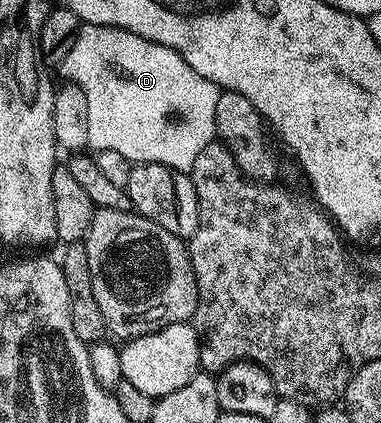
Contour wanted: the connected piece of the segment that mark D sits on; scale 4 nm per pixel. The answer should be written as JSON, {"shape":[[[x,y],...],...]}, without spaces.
{"shape":[[[83,25],[78,31],[76,40],[72,44],[72,52],[64,56],[60,67],[60,73],[63,74],[67,83],[79,86],[84,92],[84,100],[88,100],[88,140],[90,146],[95,151],[107,150],[108,152],[120,152],[131,164],[139,162],[151,162],[152,164],[164,164],[173,170],[188,172],[192,164],[196,164],[196,156],[200,156],[202,151],[209,142],[215,141],[216,138],[216,100],[219,96],[219,88],[212,84],[212,80],[204,80],[192,64],[188,64],[172,48],[164,44],[156,44],[152,40],[144,40],[144,36],[136,36],[127,30],[121,30],[115,26],[92,26]]]}

